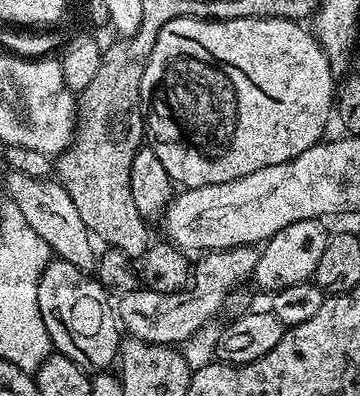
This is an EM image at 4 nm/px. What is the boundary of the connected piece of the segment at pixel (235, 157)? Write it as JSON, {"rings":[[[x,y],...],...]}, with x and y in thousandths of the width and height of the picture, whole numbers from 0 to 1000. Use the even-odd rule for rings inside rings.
{"rings":[[[500,40],[475,56],[464,56],[442,76],[442,86],[431,96],[431,116],[414,139],[414,154],[403,169],[406,205],[422,207],[436,202],[436,225],[425,232],[425,255],[411,255],[408,290],[403,293],[403,341],[408,346],[411,371],[431,379],[431,389],[442,389],[442,409],[453,409],[453,429],[464,429],[464,439],[481,452],[483,467],[500,470],[506,477],[550,475],[553,470],[586,470],[589,465],[617,465],[619,460],[642,460],[653,449],[675,449],[686,439],[708,439],[708,429],[731,429],[731,419],[764,419],[797,409],[808,399],[819,399],[831,389],[842,389],[842,379],[864,379],[864,369],[894,361],[897,346],[906,341],[903,321],[914,313],[914,290],[925,293],[931,283],[931,222],[922,212],[931,199],[925,172],[914,164],[908,136],[883,109],[881,93],[844,58],[822,51],[789,51],[786,45],[753,45],[750,40],[669,40],[661,51],[586,51],[578,45],[550,45],[544,40]]]}

